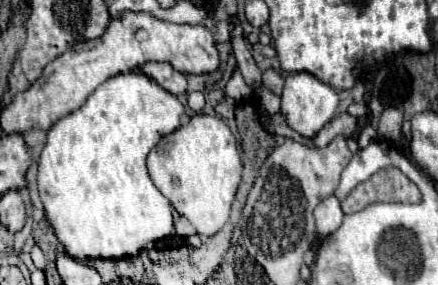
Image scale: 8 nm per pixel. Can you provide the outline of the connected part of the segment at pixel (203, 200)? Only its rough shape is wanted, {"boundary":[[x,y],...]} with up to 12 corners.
{"boundary":[[191,117],[149,153],[155,187],[211,237],[243,163],[223,119]]}

